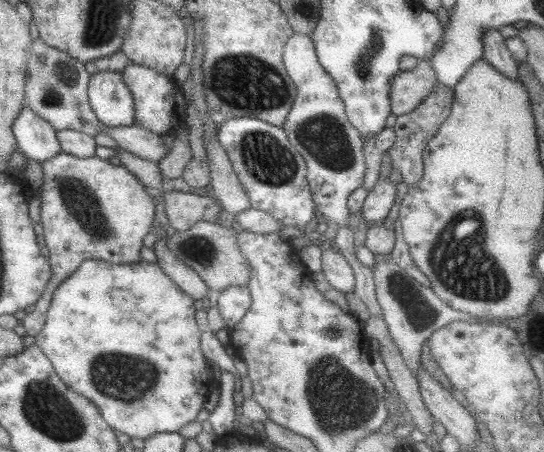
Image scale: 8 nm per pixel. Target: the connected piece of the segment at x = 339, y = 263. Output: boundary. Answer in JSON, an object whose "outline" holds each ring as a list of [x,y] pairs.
{"outline":[[[334,249],[323,251],[321,262],[322,272],[334,289],[344,293],[354,291],[355,273],[353,267],[340,252],[336,252]]]}

